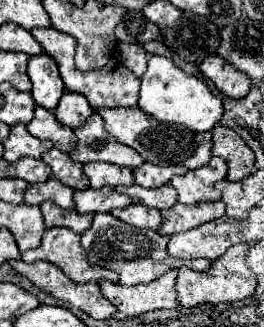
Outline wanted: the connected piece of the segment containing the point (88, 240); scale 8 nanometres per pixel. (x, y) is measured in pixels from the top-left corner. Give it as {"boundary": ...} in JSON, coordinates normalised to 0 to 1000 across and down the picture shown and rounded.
{"boundary":[[[364,654],[341,703],[311,716],[303,740],[326,771],[333,801],[348,813],[432,826],[455,844],[447,869],[462,869],[462,875],[523,875],[523,869],[583,862],[591,850],[606,850],[614,838],[629,838],[652,820],[705,813],[735,832],[780,832],[795,820],[795,801],[773,789],[742,789],[742,795],[644,789],[629,771],[636,734],[644,734],[636,722],[606,722],[583,703],[500,697],[500,691],[455,679],[447,667],[424,667],[424,654]]]}

